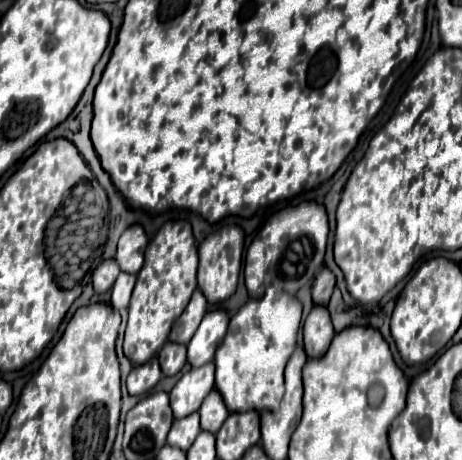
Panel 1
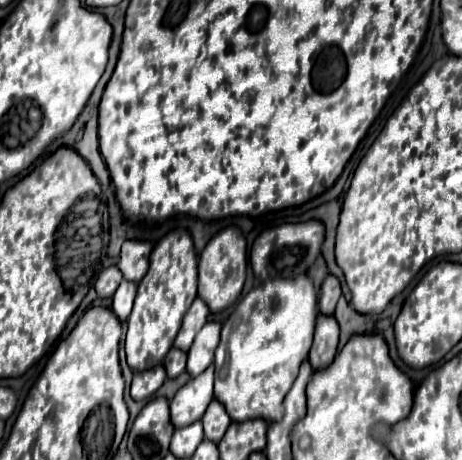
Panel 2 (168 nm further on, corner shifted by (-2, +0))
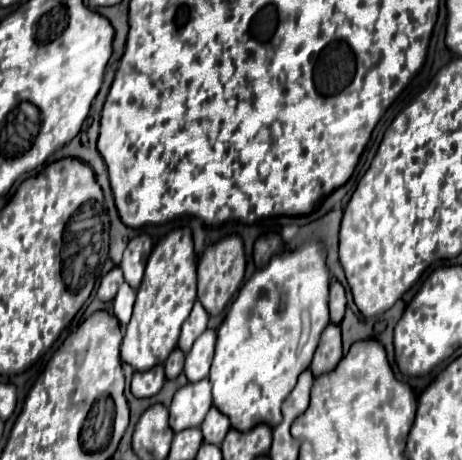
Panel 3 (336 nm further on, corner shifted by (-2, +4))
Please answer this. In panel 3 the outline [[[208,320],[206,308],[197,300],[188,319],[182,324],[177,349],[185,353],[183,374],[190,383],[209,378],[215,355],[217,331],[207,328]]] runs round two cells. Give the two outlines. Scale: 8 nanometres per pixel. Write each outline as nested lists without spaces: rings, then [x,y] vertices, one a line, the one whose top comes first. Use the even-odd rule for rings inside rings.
[[[195,301],[193,309],[182,324],[181,334],[177,343],[177,349],[181,349],[185,354],[190,352],[196,339],[207,329],[209,314],[200,301]]]
[[[206,329],[196,339],[190,352],[185,354],[185,367],[183,374],[187,382],[197,383],[204,378],[209,378],[209,371],[215,355],[217,331]]]

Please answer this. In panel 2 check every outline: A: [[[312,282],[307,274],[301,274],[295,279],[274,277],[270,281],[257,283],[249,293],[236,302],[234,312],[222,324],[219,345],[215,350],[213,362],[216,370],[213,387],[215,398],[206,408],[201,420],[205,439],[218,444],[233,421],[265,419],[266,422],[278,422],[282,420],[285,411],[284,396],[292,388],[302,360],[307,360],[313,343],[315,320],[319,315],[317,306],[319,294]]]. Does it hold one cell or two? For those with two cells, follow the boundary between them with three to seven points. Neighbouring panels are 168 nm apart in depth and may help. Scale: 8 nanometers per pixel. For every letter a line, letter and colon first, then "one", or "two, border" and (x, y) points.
A: two, border (214, 398), (223, 406), (232, 421)

